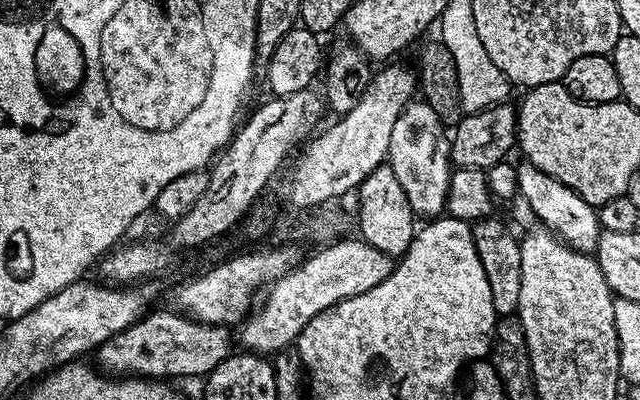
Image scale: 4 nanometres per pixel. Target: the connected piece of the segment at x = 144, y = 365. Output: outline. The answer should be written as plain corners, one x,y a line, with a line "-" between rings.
157,310
150,311
147,315
144,315
143,318
135,322
130,326
129,329
122,330
115,337
111,337
109,340
105,341
98,347
96,351
94,351
93,358
96,358
95,364
96,367
102,372
109,376
136,376
136,377
144,377
150,378
152,380
175,380
171,378
189,378
191,376
200,376
200,378
206,377
211,373
213,368
217,366
217,364
221,364
222,360
225,360
230,353
232,353
233,346
231,346
231,338
233,342
233,336
229,334
230,329
224,326
211,326
204,322
193,321
191,318
186,318
178,311
175,310
163,310
161,312
157,312

